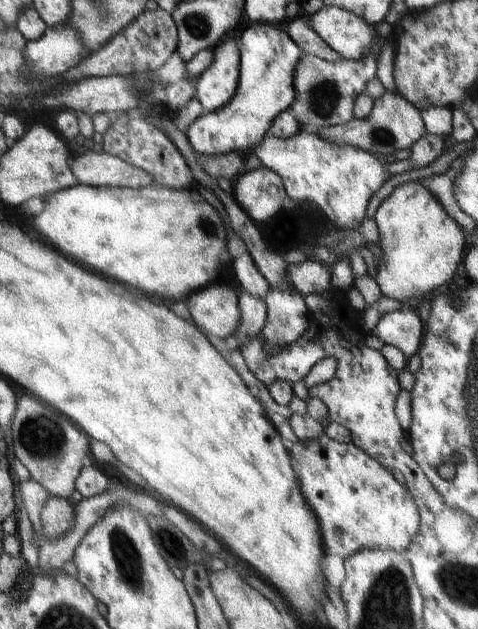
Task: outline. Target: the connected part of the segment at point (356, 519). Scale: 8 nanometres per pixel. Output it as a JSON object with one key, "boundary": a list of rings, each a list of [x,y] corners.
{"boundary":[[[202,333],[228,365],[238,372],[280,434],[282,443],[290,454],[302,497],[317,519],[324,555],[338,555],[345,560],[361,550],[392,550],[404,554],[421,524],[418,506],[405,484],[399,483],[381,463],[352,441],[340,443],[330,439],[325,433],[317,440],[294,439],[284,408],[272,399],[267,386],[247,368],[234,335],[219,338]]]}

